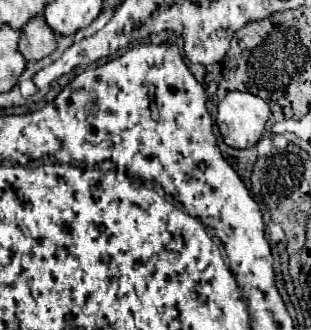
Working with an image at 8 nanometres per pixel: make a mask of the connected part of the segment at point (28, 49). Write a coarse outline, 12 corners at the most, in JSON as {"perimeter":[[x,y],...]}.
{"perimeter":[[32,17],[18,43],[26,61],[40,61],[56,49],[44,17]]}

